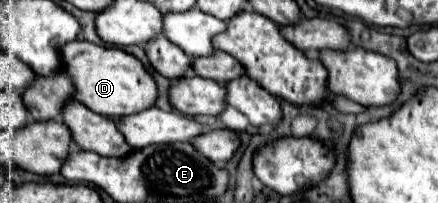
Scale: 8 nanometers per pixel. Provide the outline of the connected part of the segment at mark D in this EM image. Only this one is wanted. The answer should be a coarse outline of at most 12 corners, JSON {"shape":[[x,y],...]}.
{"shape":[[60,46],[76,100],[96,114],[154,106],[156,82],[120,48]]}

